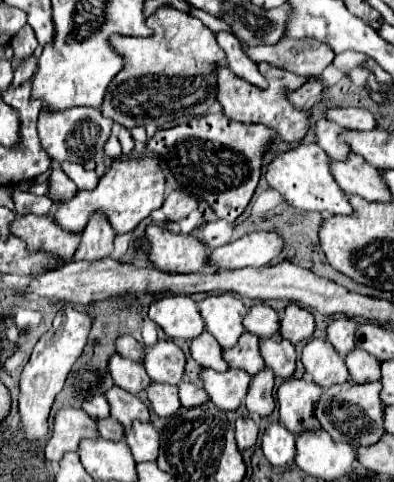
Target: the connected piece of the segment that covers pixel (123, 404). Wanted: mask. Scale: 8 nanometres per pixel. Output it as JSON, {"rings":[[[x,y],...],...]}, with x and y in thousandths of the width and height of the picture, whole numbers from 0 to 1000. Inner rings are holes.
{"rings":[[[284,803],[269,811],[269,828],[279,836],[279,865],[305,873],[315,886],[335,882],[335,873],[381,873],[376,861],[376,844],[335,815],[305,807],[305,803]]]}

